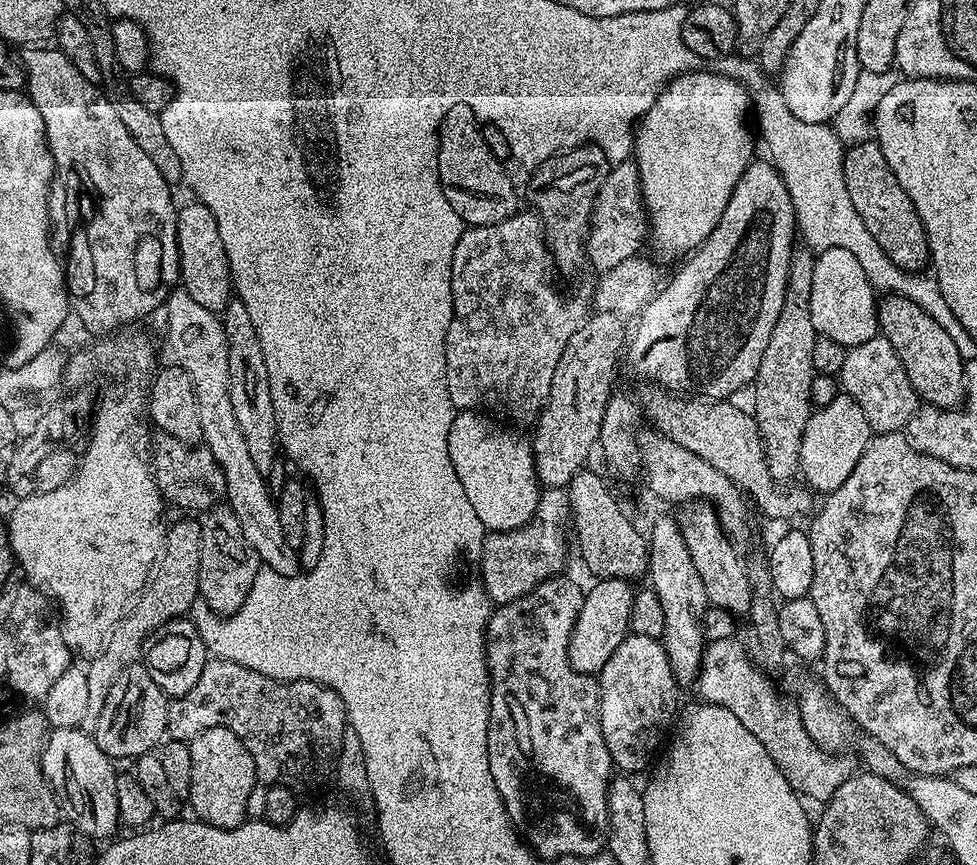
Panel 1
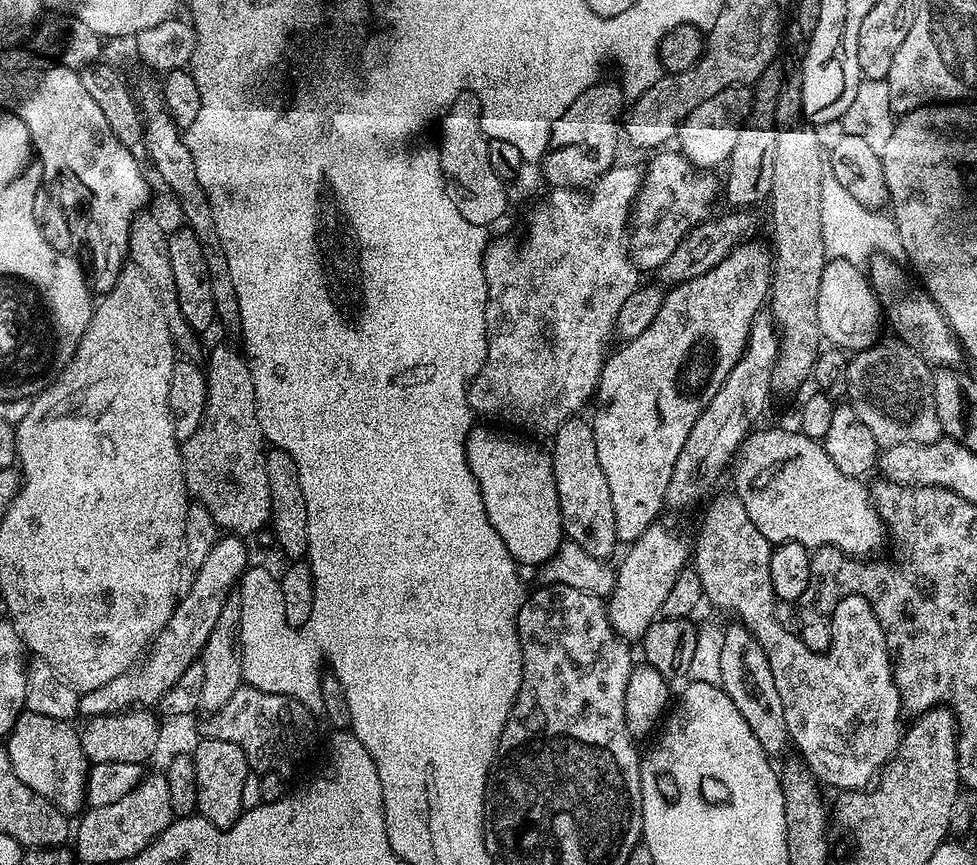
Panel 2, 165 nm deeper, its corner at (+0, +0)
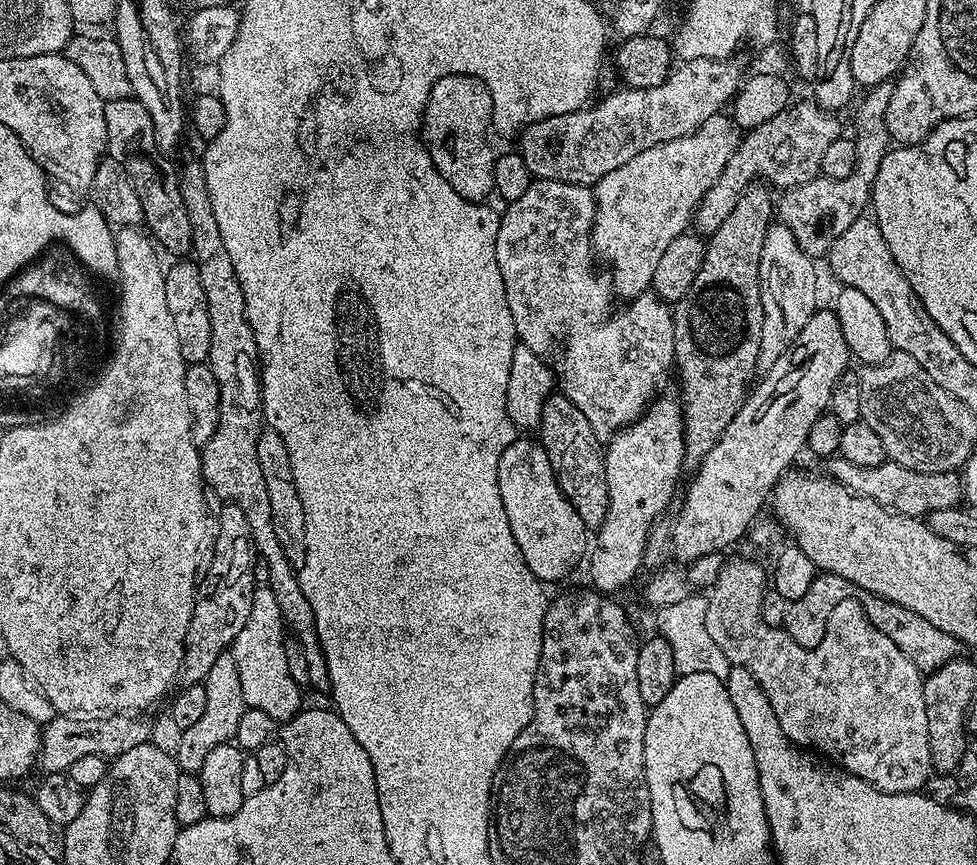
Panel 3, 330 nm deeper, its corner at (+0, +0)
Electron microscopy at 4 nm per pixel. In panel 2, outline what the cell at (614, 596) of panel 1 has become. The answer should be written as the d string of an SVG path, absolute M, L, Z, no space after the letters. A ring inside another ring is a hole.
M657 522L642 534L642 538L631 541L624 561L615 569L616 585L607 597L608 621L621 640L640 642L652 623L664 611L666 597L674 586L678 574L690 560L690 544L676 532L671 532L664 522Z

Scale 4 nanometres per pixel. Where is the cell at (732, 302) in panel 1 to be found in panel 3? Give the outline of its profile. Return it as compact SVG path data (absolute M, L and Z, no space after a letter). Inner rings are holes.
M653 399L652 403L645 408L643 414L636 419L635 422L629 424L627 428L620 429L611 440L607 441L606 451L604 452L604 469L606 470L606 482L608 483L608 509L606 510L606 518L602 522L602 526L595 529L594 543L590 548L590 560L592 556L592 584L591 587L601 594L616 594L619 588L624 588L631 582L636 571L641 571L644 562L644 551L646 550L646 542L648 541L648 530L653 524L661 519L660 516L664 512L664 507L672 500L672 495L676 492L676 483L680 480L680 472L684 468L684 414L679 399L660 400Z

